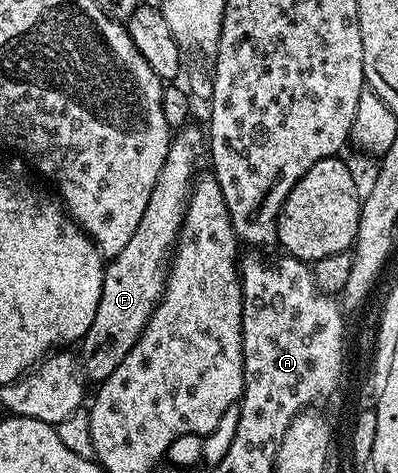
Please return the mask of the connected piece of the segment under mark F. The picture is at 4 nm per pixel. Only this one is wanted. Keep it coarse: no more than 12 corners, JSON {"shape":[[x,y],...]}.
{"shape":[[205,131],[173,133],[130,244],[78,343],[89,383],[134,348],[164,294]]}

